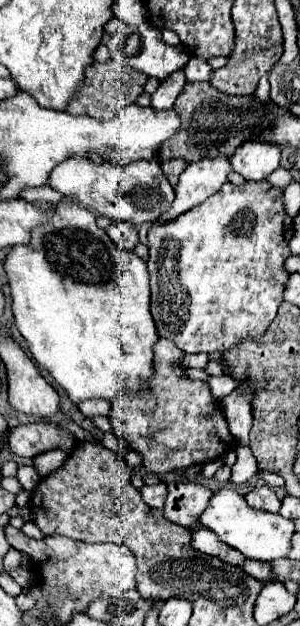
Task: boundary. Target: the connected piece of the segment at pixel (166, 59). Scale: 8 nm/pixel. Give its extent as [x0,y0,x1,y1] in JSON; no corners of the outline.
[109,24,189,80]

